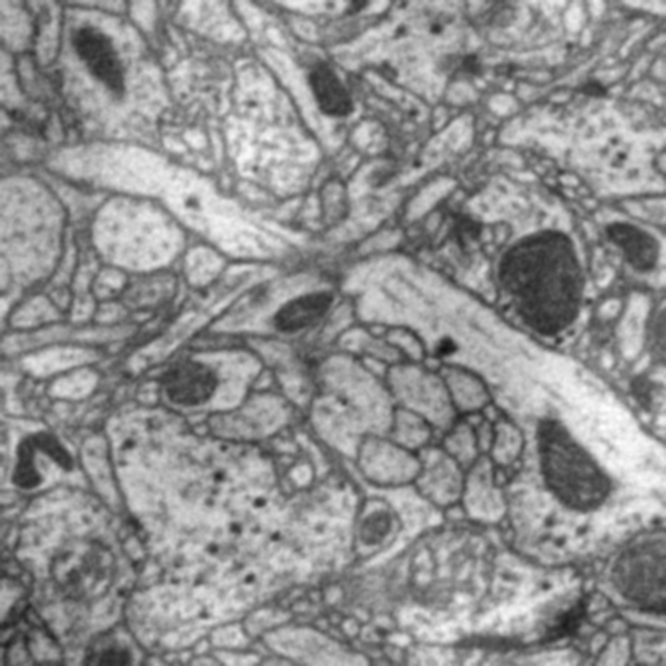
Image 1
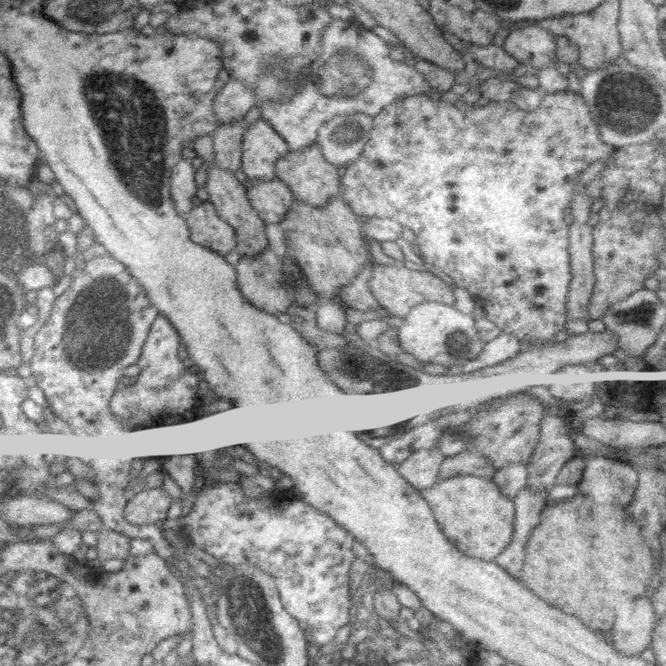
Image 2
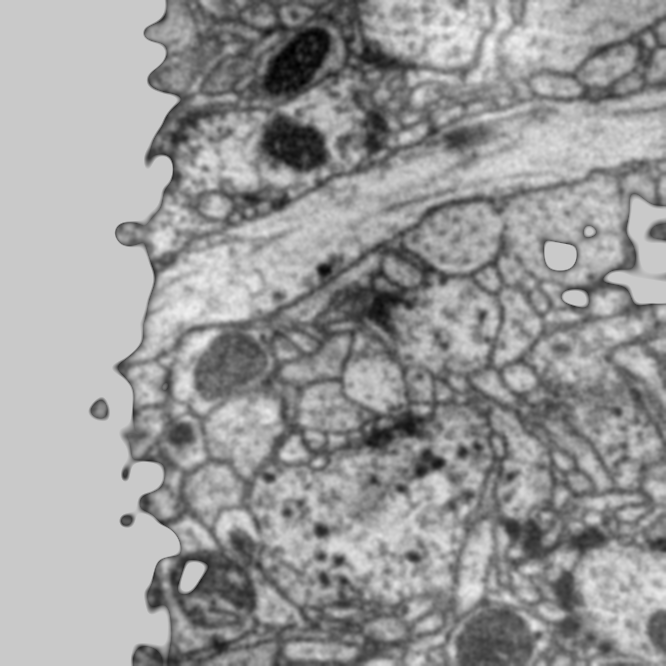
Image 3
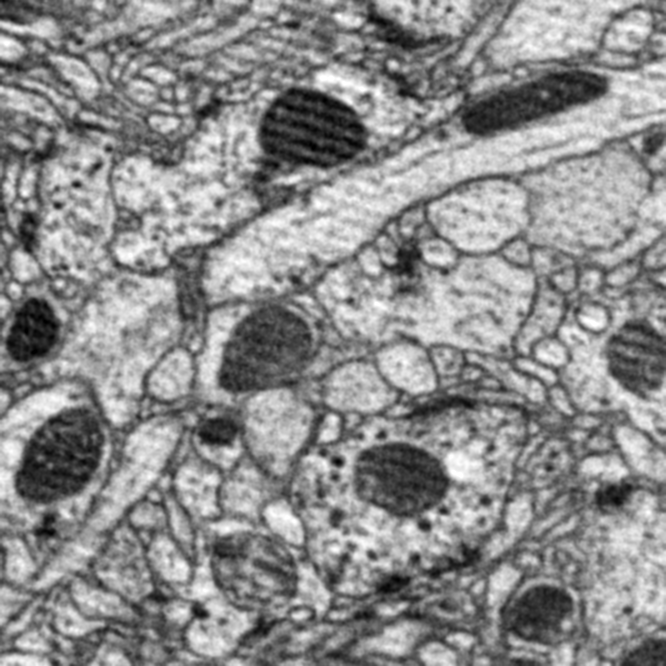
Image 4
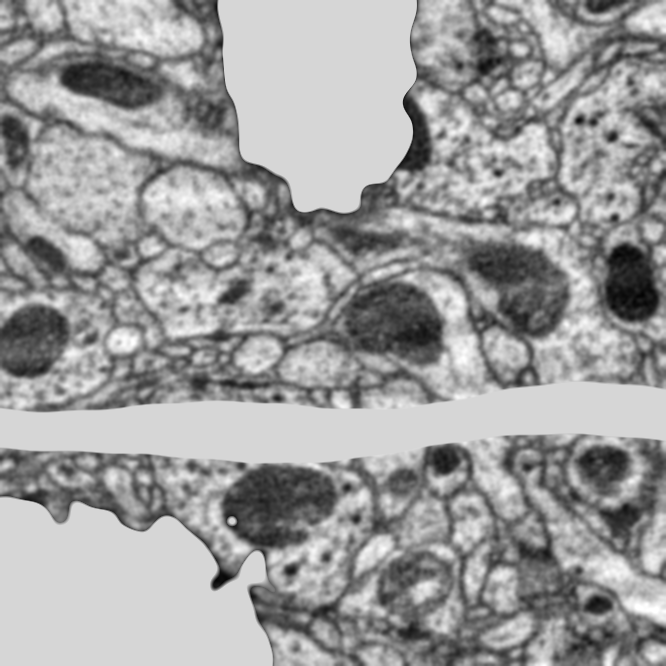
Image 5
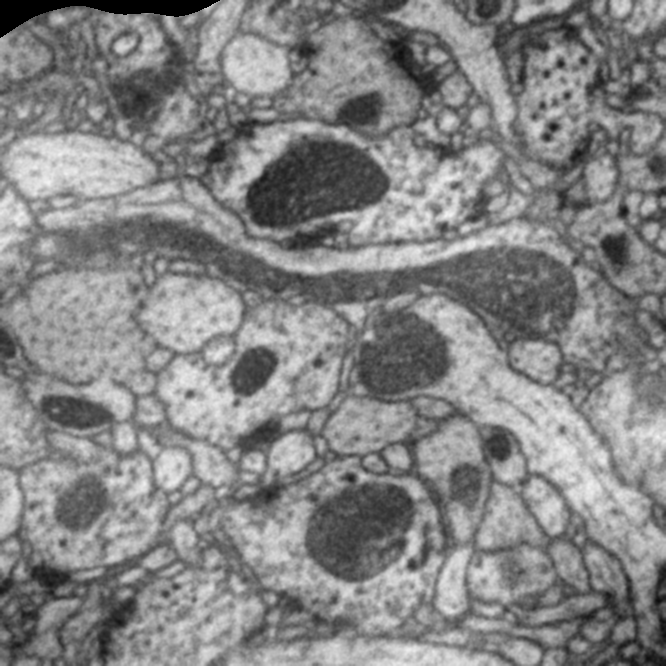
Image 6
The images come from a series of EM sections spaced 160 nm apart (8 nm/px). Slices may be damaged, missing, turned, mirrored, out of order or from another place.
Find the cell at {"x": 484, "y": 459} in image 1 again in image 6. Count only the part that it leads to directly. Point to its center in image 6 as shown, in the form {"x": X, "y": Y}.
{"x": 606, "y": 573}

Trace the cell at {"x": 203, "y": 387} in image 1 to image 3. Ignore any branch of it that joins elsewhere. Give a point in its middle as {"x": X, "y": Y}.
{"x": 369, "y": 379}

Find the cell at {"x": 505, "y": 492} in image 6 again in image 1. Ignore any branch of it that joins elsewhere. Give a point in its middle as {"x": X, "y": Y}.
{"x": 386, "y": 463}

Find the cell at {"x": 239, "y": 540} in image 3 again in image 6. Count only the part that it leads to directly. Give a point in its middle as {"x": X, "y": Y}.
{"x": 452, "y": 597}

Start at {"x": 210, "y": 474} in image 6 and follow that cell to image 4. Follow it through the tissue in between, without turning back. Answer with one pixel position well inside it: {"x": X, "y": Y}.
{"x": 547, "y": 307}

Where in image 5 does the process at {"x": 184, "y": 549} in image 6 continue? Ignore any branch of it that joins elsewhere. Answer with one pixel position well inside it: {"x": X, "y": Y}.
{"x": 120, "y": 482}

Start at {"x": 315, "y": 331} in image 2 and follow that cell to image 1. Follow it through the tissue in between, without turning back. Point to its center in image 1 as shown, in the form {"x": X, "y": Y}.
{"x": 358, "y": 340}

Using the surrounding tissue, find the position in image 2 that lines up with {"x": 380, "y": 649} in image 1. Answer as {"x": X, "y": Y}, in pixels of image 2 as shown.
{"x": 375, "y": 28}

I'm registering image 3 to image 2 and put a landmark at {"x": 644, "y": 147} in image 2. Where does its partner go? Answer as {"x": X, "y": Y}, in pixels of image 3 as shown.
{"x": 526, "y": 609}

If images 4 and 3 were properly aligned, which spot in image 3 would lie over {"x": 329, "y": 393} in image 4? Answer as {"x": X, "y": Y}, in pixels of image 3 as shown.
{"x": 292, "y": 413}

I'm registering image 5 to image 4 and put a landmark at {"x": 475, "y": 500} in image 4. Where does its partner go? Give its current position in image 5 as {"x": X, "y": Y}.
{"x": 190, "y": 520}

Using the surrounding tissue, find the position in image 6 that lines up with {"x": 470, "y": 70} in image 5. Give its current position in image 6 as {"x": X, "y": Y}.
{"x": 393, "y": 96}

